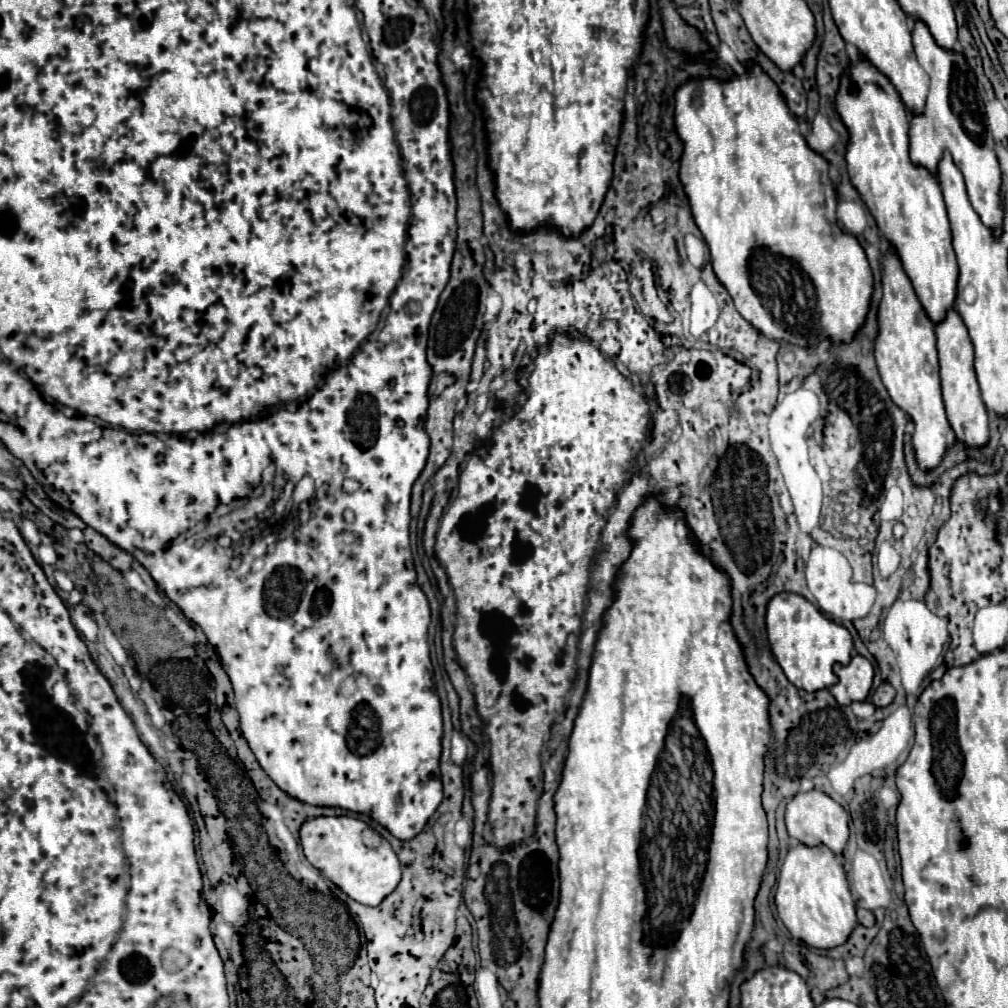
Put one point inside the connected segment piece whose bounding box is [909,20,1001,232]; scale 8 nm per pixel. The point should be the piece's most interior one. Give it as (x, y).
(954, 118)

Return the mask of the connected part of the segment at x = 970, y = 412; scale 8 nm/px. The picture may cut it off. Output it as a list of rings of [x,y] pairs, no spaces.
[[[955,308],[947,310],[945,318],[935,324],[937,336],[937,352],[939,352],[939,366],[941,366],[941,390],[943,402],[947,410],[947,418],[955,436],[965,442],[967,446],[983,446],[989,440],[987,428],[987,410],[981,400],[979,384],[973,370],[973,344],[969,340],[969,332]]]

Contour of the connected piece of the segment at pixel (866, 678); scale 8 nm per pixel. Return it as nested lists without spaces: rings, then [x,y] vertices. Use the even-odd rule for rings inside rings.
[[[853,656],[847,666],[835,664],[833,672],[837,674],[839,682],[829,688],[835,700],[841,706],[849,706],[851,702],[863,702],[869,696],[873,684],[873,666],[863,656]]]

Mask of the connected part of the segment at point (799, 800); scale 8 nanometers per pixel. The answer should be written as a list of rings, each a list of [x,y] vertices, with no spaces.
[[[809,790],[809,792],[801,792],[795,794],[787,806],[785,806],[785,824],[787,824],[787,832],[793,840],[805,844],[805,846],[817,846],[817,844],[825,844],[827,848],[831,848],[833,852],[841,854],[847,838],[849,838],[849,816],[843,810],[841,804],[837,804],[831,796],[827,796],[821,790]]]

